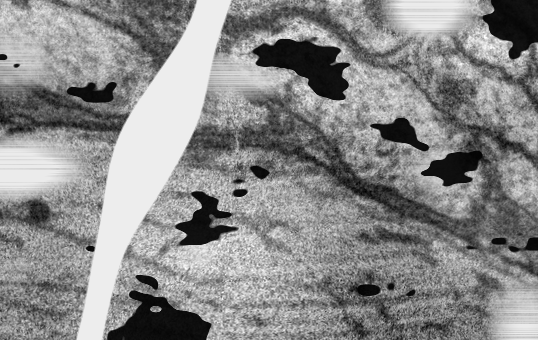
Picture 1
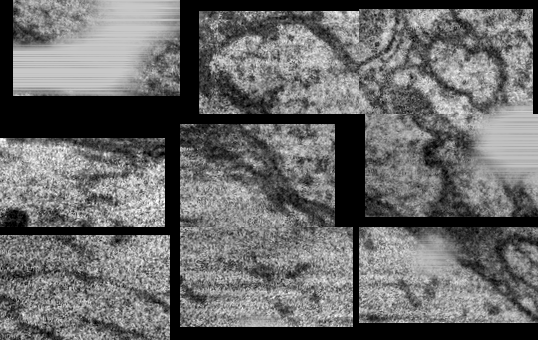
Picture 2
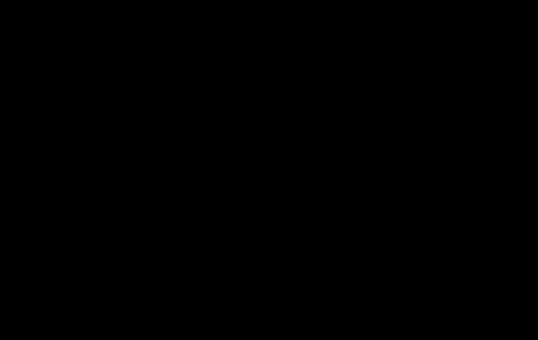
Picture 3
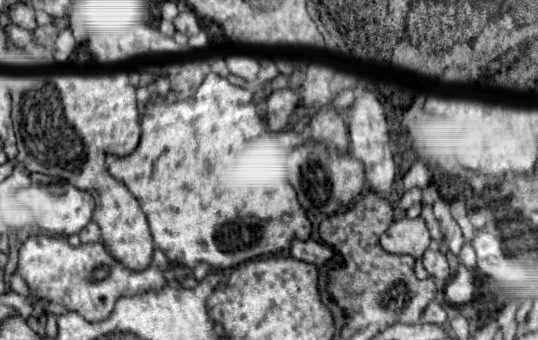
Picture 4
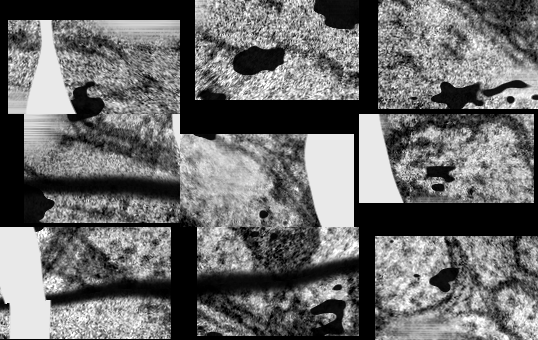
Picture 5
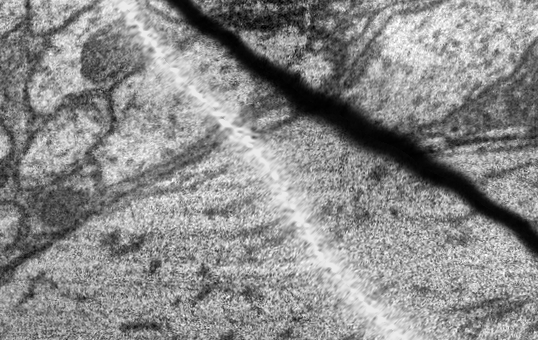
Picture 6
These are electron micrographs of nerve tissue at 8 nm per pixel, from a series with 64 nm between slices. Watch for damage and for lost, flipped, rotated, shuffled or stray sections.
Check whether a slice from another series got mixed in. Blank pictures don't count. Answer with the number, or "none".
4

